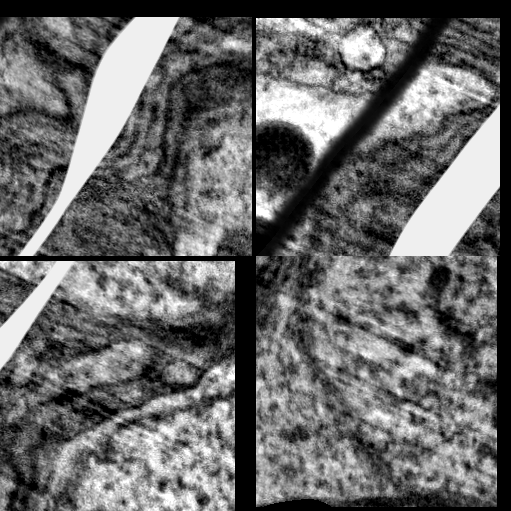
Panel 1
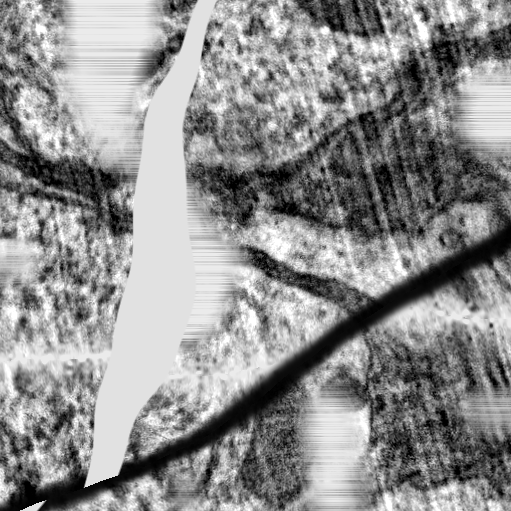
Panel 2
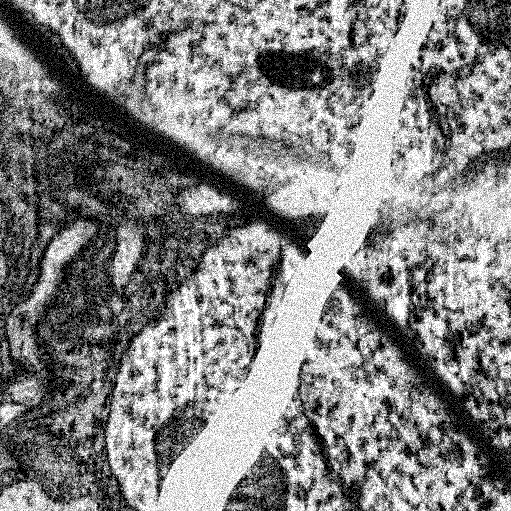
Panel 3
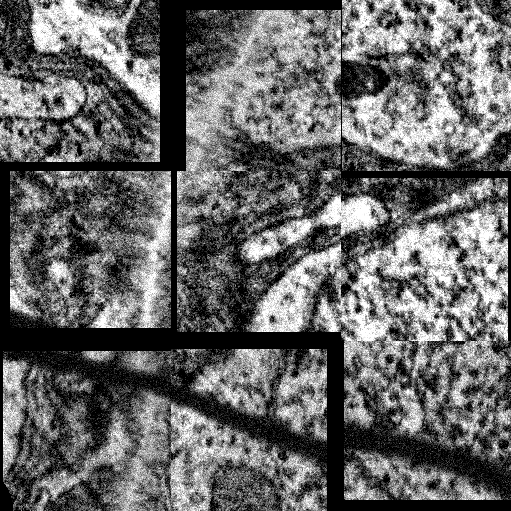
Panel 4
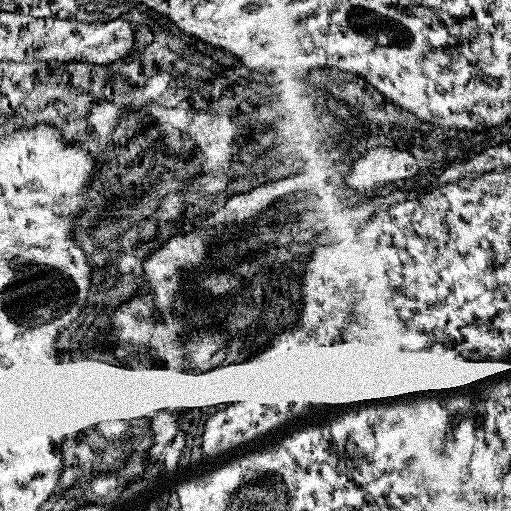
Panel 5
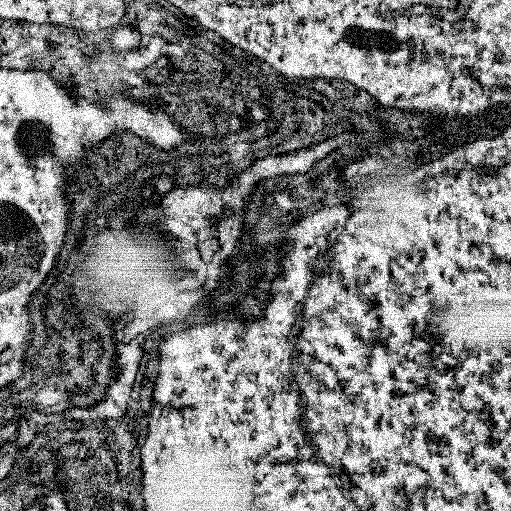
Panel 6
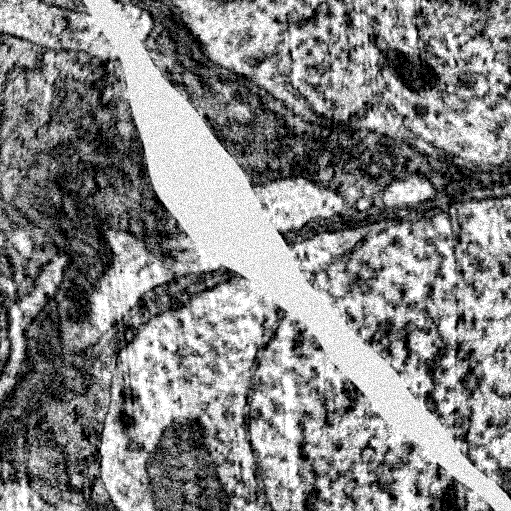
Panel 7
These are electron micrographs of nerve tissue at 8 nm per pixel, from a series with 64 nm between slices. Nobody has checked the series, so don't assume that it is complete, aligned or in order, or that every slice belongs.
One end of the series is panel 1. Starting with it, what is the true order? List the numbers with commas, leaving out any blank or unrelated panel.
1, 6, 5, 4, 3, 7, 2

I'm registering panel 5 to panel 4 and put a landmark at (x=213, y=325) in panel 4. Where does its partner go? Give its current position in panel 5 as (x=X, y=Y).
(x=248, y=296)

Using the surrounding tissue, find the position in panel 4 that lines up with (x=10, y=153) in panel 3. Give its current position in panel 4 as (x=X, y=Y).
(x=22, y=250)

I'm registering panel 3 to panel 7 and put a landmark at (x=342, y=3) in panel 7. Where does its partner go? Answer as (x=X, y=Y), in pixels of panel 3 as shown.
(x=200, y=16)

